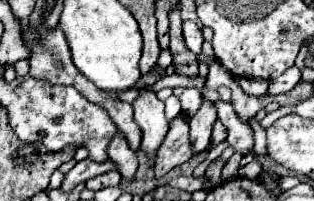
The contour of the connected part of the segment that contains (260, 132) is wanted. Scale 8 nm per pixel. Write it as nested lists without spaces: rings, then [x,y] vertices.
[[[255,118],[249,120],[249,126],[253,126],[253,132],[255,132],[255,156],[267,156],[265,130],[259,126],[259,122]]]

